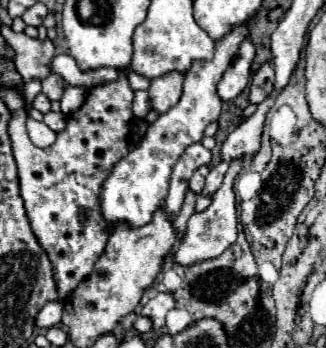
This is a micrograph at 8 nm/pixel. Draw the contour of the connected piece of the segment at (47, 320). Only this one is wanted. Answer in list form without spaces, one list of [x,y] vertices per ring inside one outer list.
[[[56,300],[56,302],[48,302],[36,316],[36,326],[38,328],[52,328],[60,322],[62,318],[62,304]]]

